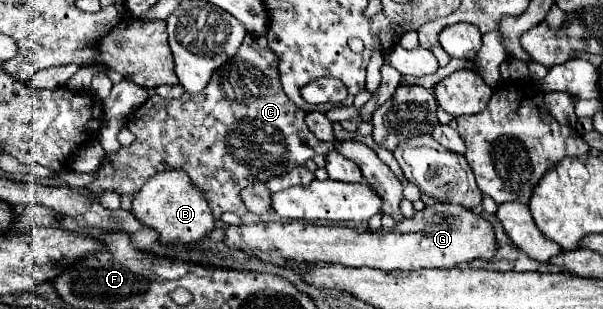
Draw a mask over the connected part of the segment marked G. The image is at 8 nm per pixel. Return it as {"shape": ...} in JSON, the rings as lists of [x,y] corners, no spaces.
{"shape":[[[434,203],[432,207],[426,205],[422,211],[416,211],[414,217],[406,217],[400,225],[396,225],[390,231],[384,229],[364,229],[364,227],[338,227],[338,225],[306,225],[300,221],[292,223],[258,223],[258,225],[224,225],[226,237],[224,243],[228,247],[236,247],[246,251],[248,255],[258,257],[264,263],[280,265],[288,259],[294,261],[306,261],[306,263],[340,263],[348,267],[374,267],[382,271],[418,271],[426,267],[438,267],[438,269],[450,269],[458,267],[460,263],[470,263],[476,259],[492,261],[496,253],[496,235],[494,227],[476,215],[474,211],[454,205],[454,203]]]}

